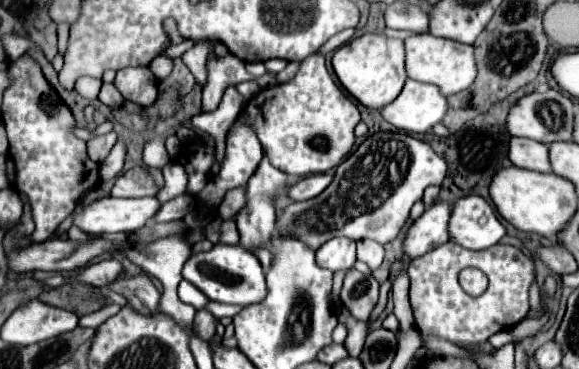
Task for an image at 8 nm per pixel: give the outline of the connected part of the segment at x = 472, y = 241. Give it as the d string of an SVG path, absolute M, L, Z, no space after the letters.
M480 195L456 201L450 217L450 241L466 249L488 249L506 235L492 205Z

